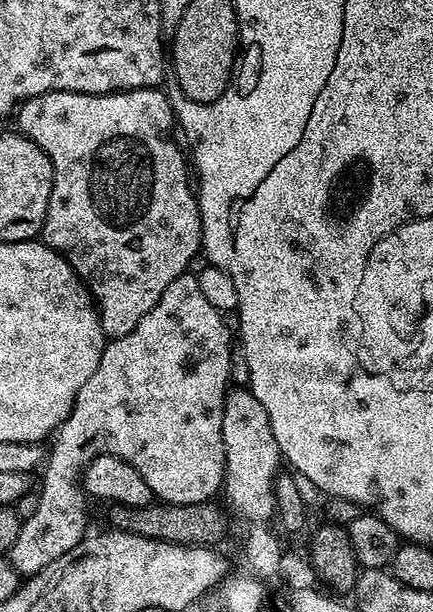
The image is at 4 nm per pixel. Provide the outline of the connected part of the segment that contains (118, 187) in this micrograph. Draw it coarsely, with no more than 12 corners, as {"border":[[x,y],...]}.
{"border":[[161,88],[45,93],[41,236],[128,335],[202,248]]}

